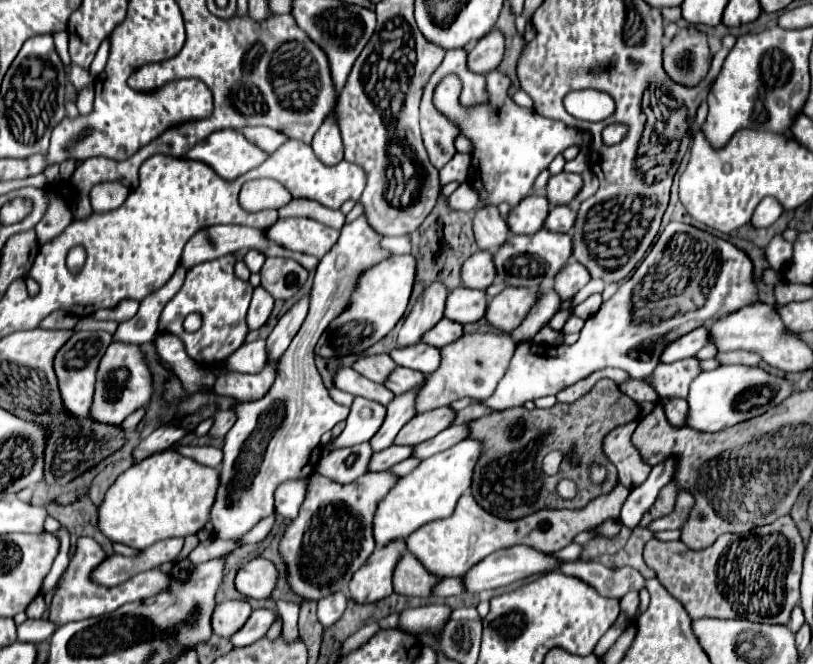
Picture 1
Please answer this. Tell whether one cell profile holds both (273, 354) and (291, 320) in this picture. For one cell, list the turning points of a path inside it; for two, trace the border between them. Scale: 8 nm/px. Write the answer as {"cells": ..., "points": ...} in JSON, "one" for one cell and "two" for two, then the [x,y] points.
{"cells":"one","points":[[283,335]]}

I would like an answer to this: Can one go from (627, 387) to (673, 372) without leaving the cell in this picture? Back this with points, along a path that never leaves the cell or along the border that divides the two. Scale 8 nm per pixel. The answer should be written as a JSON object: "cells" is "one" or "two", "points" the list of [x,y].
{"cells":"two","points":[[646,380],[647,384],[650,384],[651,388],[655,389],[655,392],[658,394],[659,400]]}

